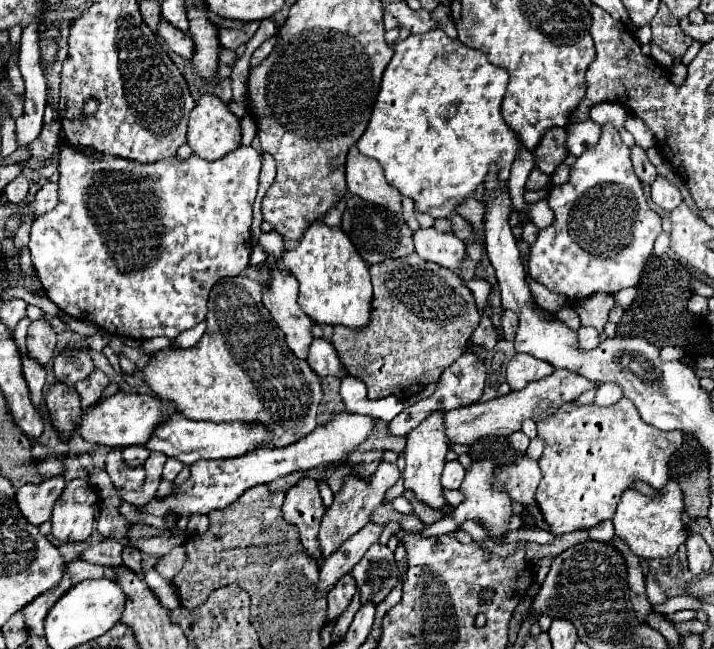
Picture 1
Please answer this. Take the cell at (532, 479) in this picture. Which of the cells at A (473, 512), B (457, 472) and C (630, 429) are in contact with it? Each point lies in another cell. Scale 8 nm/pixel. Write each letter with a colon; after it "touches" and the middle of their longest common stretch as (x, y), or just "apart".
A: touches (497, 488)
B: apart
C: touches (536, 489)

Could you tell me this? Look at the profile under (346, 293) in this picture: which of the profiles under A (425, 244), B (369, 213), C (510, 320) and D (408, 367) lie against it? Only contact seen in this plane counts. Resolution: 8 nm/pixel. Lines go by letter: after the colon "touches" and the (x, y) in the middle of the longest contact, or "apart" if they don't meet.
A: apart
B: touches (354, 246)
C: apart
D: touches (371, 307)

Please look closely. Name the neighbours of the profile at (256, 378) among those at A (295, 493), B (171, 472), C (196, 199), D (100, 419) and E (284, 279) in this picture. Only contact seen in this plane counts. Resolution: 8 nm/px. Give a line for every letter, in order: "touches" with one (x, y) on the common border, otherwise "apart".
A: apart
B: apart
C: touches (212, 289)
D: touches (166, 402)
E: touches (278, 326)

